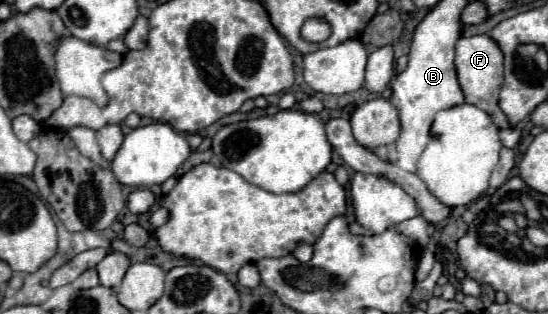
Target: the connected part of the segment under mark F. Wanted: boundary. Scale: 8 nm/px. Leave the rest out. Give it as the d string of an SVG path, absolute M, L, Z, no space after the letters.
M489 35L461 37L455 45L455 67L465 101L483 109L499 129L509 129L505 113L499 109L499 87L503 81L503 53Z

